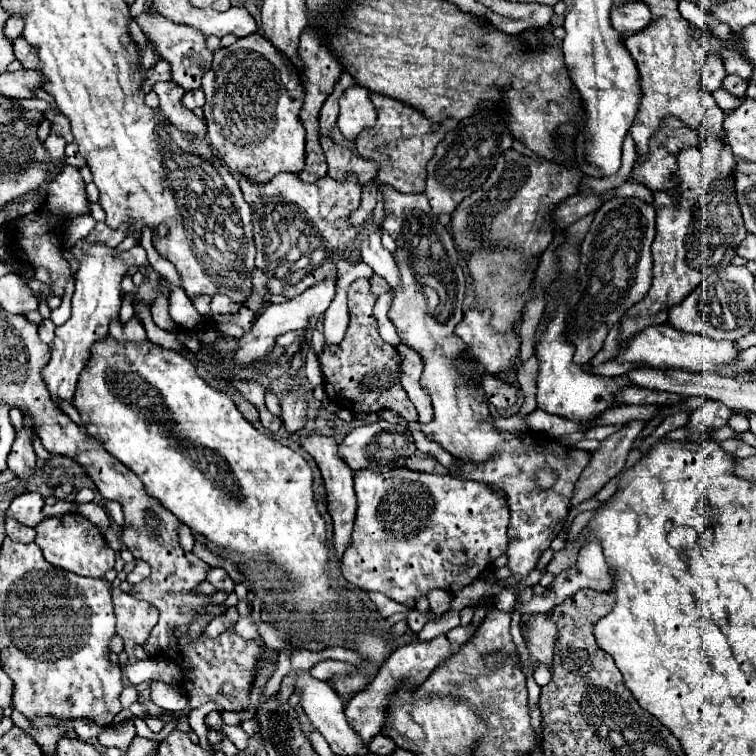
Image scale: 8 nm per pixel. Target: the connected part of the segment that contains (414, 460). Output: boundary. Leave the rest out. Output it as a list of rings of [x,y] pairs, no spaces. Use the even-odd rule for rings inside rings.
[[[416,450],[416,454],[412,458],[408,458],[408,462],[404,464],[404,468],[410,468],[410,470],[416,470],[416,472],[432,472],[434,470],[434,460],[430,456],[426,456],[424,452]]]

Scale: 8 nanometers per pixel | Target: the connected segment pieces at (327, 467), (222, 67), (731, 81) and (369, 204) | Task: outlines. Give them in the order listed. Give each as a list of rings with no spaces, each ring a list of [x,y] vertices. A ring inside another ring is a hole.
[[[306,436],[306,438],[300,438],[300,446],[314,458],[316,466],[322,472],[328,514],[332,516],[332,524],[334,524],[334,550],[336,550],[336,558],[342,560],[344,546],[348,546],[348,538],[352,534],[352,526],[354,526],[354,518],[356,518],[356,494],[354,494],[352,472],[344,464],[344,460],[338,456],[338,444],[334,442],[334,438],[330,438],[330,436]]]
[[[252,34],[252,36],[246,36],[246,38],[240,38],[236,40],[236,44],[228,46],[228,48],[220,48],[214,52],[214,62],[212,62],[212,68],[206,72],[206,76],[202,78],[202,92],[206,94],[206,104],[204,104],[204,122],[206,122],[206,132],[208,132],[208,138],[210,142],[216,146],[218,150],[218,156],[226,162],[226,166],[230,168],[230,172],[234,174],[242,174],[246,176],[248,180],[252,180],[254,184],[264,184],[264,182],[270,182],[276,174],[280,172],[290,172],[290,174],[300,174],[300,170],[304,170],[304,126],[300,122],[300,106],[302,106],[302,98],[304,94],[290,94],[290,90],[296,90],[298,88],[298,80],[296,76],[288,76],[288,72],[292,74],[292,70],[288,70],[288,62],[278,54],[278,50],[260,34]]]
[[[726,76],[726,78],[724,78],[724,82],[722,82],[722,88],[724,88],[724,90],[736,90],[736,92],[732,92],[732,94],[744,96],[746,82],[744,82],[740,76]]]
[[[370,94],[370,100],[376,108],[376,134],[364,134],[356,138],[356,148],[358,154],[362,158],[372,158],[380,170],[374,178],[374,182],[370,182],[366,188],[362,188],[362,202],[360,208],[356,212],[352,212],[350,216],[350,224],[358,226],[368,214],[370,210],[374,210],[374,200],[376,200],[376,190],[378,184],[390,184],[399,192],[408,192],[408,194],[416,194],[416,192],[424,192],[424,170],[428,160],[434,156],[436,146],[444,140],[446,132],[450,130],[448,126],[444,126],[444,130],[438,124],[432,124],[422,112],[394,100],[388,96],[380,96],[380,94]]]

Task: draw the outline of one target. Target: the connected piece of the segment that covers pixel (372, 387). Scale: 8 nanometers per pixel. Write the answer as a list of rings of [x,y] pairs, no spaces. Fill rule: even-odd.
[[[366,278],[352,282],[348,290],[350,324],[346,336],[340,344],[324,344],[322,352],[318,354],[324,376],[324,390],[334,404],[350,412],[380,412],[390,408],[398,412],[406,422],[414,422],[418,420],[418,412],[400,384],[402,358],[394,346],[386,344],[380,338],[376,318],[372,316],[374,302],[376,296],[370,292],[370,282]]]

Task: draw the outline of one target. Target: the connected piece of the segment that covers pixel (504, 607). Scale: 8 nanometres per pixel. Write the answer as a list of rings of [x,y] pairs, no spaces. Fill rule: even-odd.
[[[504,590],[504,592],[496,598],[496,608],[498,608],[498,610],[502,610],[502,612],[512,612],[516,598],[518,598],[518,594],[516,594],[516,592]]]

